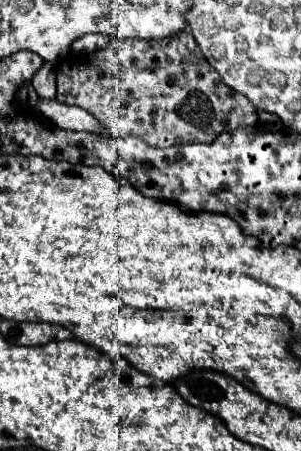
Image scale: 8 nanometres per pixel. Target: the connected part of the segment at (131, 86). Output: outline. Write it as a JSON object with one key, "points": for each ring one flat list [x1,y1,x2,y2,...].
{"points":[[189,29,183,31,181,35,173,37,173,39,161,39,161,41,111,39,105,49,99,49,99,51,93,51,93,53,71,53,71,55,63,57,59,61,59,67,57,67,57,101,87,109,93,117,97,117,97,121,101,121,101,125,105,125,105,131,111,137,129,137,129,135,133,135,133,137,139,137,139,139,143,139,145,143,149,143,153,147,173,147,173,145,187,145,187,143,211,143,223,131,253,127,257,123,257,109,241,93,233,93,233,89,229,89,221,81,221,77,217,77,217,73,213,73,213,67,205,61,205,55,201,53,201,49,197,49,197,41,193,41,193,35,189,33]]}

